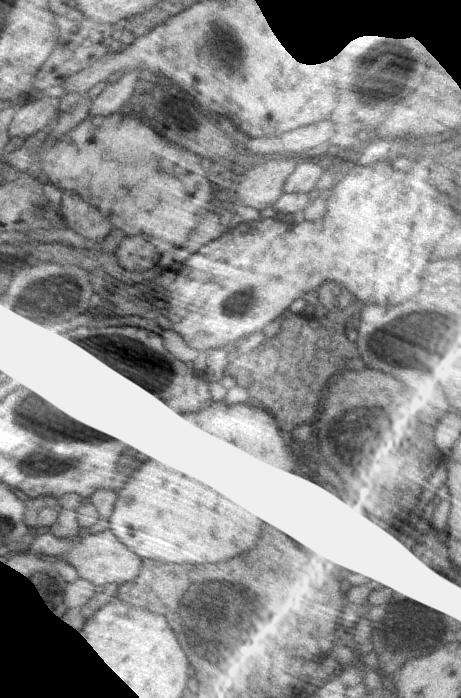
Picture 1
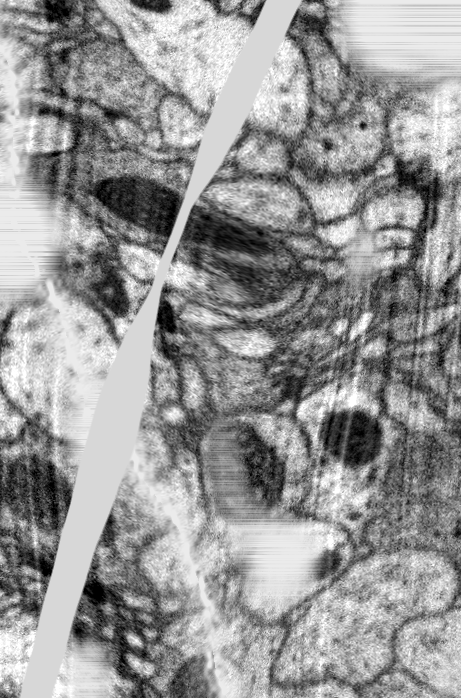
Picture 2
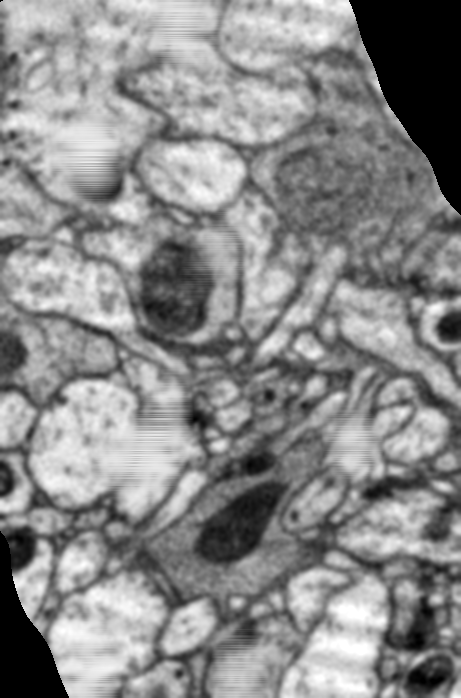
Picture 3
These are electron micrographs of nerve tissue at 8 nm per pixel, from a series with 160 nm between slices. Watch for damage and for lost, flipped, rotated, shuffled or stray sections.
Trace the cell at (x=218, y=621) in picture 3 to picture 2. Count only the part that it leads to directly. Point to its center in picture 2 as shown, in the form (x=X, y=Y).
(x=35, y=135)

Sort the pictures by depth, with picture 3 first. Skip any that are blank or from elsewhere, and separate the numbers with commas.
3, 2, 1

